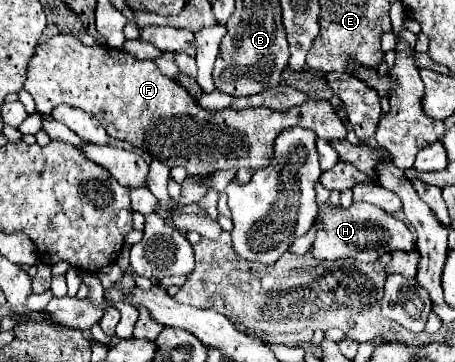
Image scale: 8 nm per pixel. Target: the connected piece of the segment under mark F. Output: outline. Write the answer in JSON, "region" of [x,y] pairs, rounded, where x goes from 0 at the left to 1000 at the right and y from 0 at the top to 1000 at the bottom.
{"region":[[[127,94],[84,122],[57,188],[53,249],[75,271],[84,315],[105,320],[127,287],[176,298],[211,320],[246,381],[290,392],[374,464],[404,459],[413,481],[462,481],[501,464],[585,464],[598,442],[602,381],[633,348],[679,354],[699,381],[747,381],[747,326],[721,276],[677,276],[629,309],[602,309],[593,298],[541,298],[532,309],[510,298],[484,309],[444,304],[338,171],[299,166],[255,133],[185,127],[163,94]]]}

